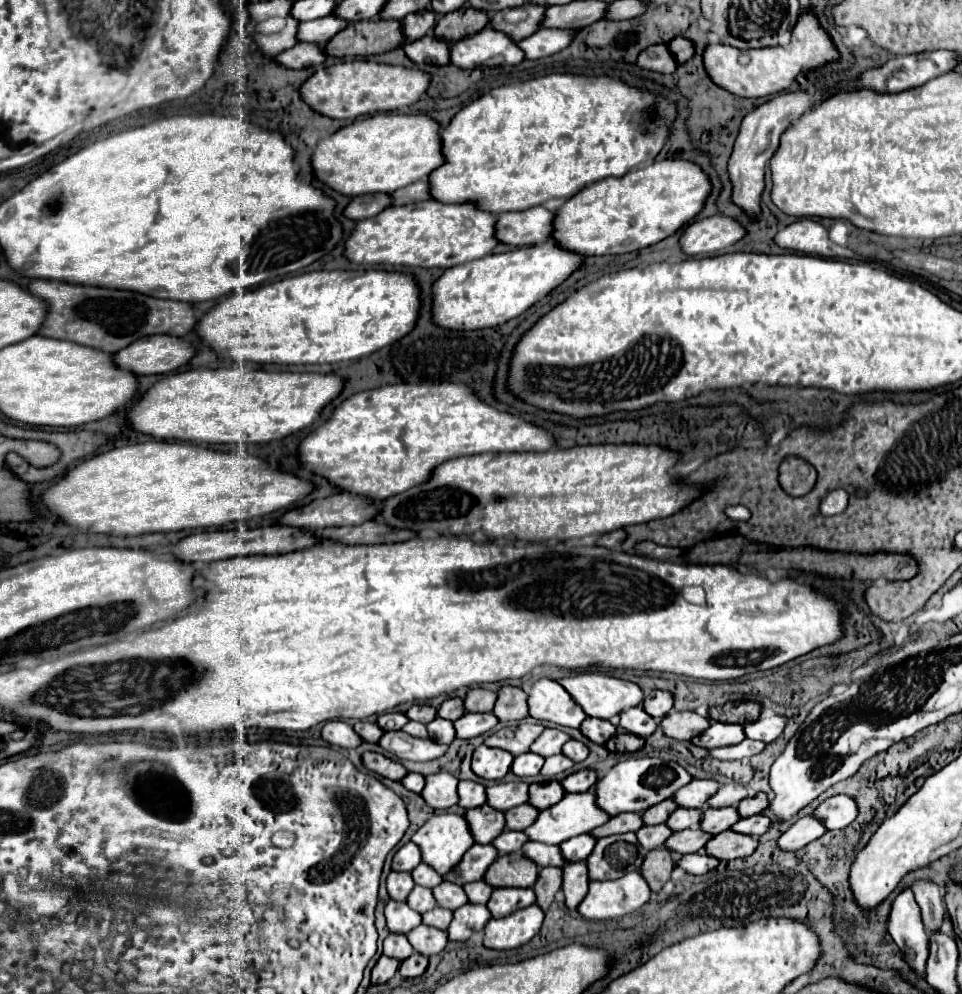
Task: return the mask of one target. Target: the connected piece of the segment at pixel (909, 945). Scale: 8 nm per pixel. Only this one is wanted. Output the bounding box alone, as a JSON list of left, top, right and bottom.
[888,890,930,978]

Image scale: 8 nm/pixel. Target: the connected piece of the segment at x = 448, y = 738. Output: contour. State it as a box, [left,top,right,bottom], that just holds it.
[426,718,456,744]

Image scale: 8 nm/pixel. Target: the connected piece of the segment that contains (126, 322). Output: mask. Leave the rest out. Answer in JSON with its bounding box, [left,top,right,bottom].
[28,280,196,354]

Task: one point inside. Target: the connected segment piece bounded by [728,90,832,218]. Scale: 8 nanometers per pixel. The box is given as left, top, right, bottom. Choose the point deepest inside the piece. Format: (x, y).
(760, 131)

